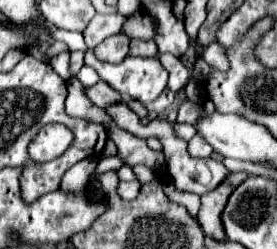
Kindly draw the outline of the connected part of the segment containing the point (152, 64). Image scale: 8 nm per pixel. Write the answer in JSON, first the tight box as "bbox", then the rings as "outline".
{"bbox":[84,50,167,104],"outline":[[[93,50],[84,55],[84,64],[97,70],[99,78],[121,94],[129,94],[141,104],[153,102],[167,86],[167,70],[155,58],[127,56],[121,64],[98,60]]]}

